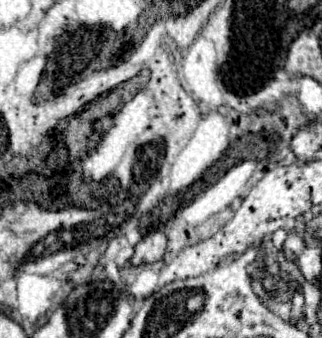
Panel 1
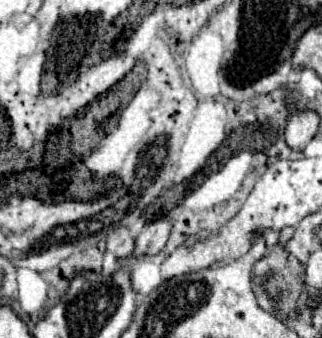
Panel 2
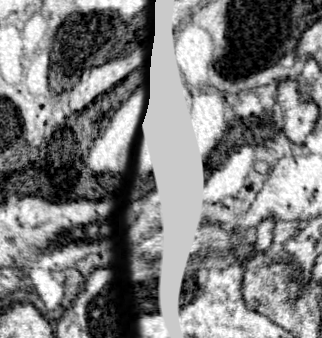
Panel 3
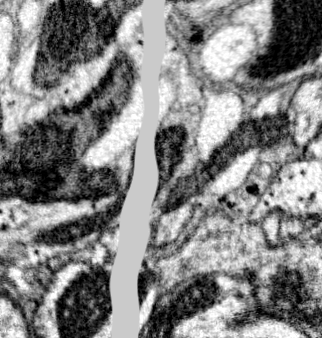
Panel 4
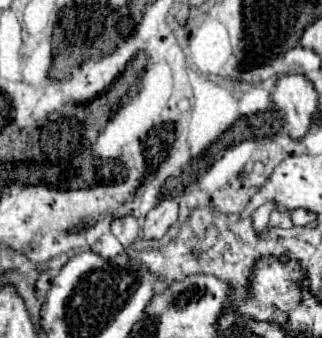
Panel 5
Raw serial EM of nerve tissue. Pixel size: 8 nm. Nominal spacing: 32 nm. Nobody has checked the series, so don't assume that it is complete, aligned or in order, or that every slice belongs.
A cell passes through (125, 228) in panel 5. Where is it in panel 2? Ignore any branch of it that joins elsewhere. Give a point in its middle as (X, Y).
(120, 244)

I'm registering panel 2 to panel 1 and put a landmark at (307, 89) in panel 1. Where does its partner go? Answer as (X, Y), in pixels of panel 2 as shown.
(304, 85)

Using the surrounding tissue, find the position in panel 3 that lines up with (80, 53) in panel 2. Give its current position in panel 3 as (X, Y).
(85, 56)

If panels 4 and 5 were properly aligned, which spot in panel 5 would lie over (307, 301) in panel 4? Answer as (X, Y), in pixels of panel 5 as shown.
(288, 299)

